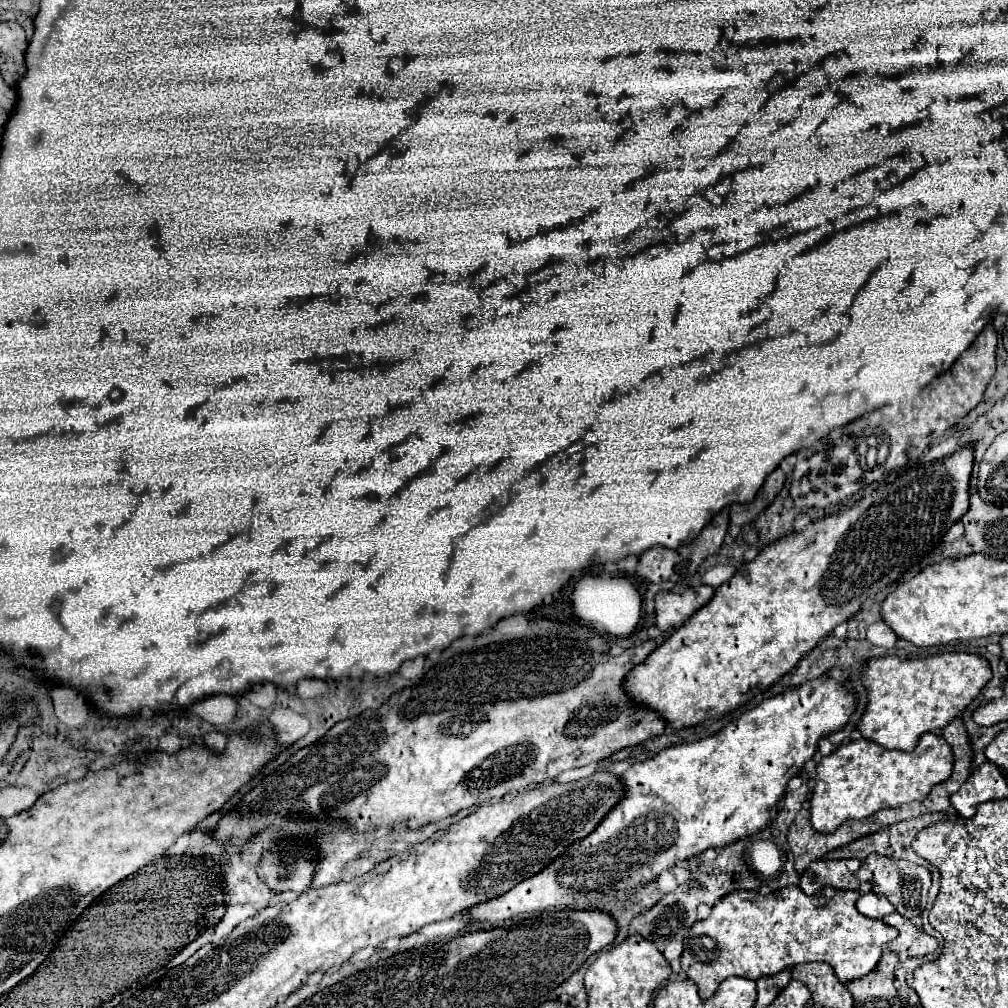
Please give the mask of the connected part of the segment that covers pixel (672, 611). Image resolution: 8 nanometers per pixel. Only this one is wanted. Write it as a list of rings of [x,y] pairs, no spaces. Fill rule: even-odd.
[[[700,585],[684,593],[662,591],[656,595],[656,627],[660,631],[682,627],[692,615],[694,609],[704,607],[714,595],[714,589]]]

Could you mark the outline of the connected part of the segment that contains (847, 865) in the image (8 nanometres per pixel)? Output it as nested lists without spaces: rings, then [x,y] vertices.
[[[842,859],[832,863],[816,861],[802,874],[799,886],[807,895],[814,895],[826,885],[836,889],[858,889],[860,881],[854,877],[858,867],[858,859]]]

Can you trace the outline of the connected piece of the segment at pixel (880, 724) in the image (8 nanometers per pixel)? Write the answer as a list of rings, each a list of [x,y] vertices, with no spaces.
[[[938,653],[926,659],[878,657],[868,659],[860,669],[868,705],[856,725],[864,739],[884,749],[912,751],[922,733],[942,729],[982,691],[992,671],[984,657],[974,653]]]

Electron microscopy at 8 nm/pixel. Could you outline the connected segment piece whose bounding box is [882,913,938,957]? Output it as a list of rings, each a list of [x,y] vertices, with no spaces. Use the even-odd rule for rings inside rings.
[[[892,913],[888,917],[882,919],[886,925],[896,927],[900,933],[894,941],[888,943],[888,947],[896,953],[906,951],[910,957],[924,957],[928,953],[934,953],[938,943],[932,935],[928,935],[926,931],[914,927],[906,917],[900,917],[900,913]]]

